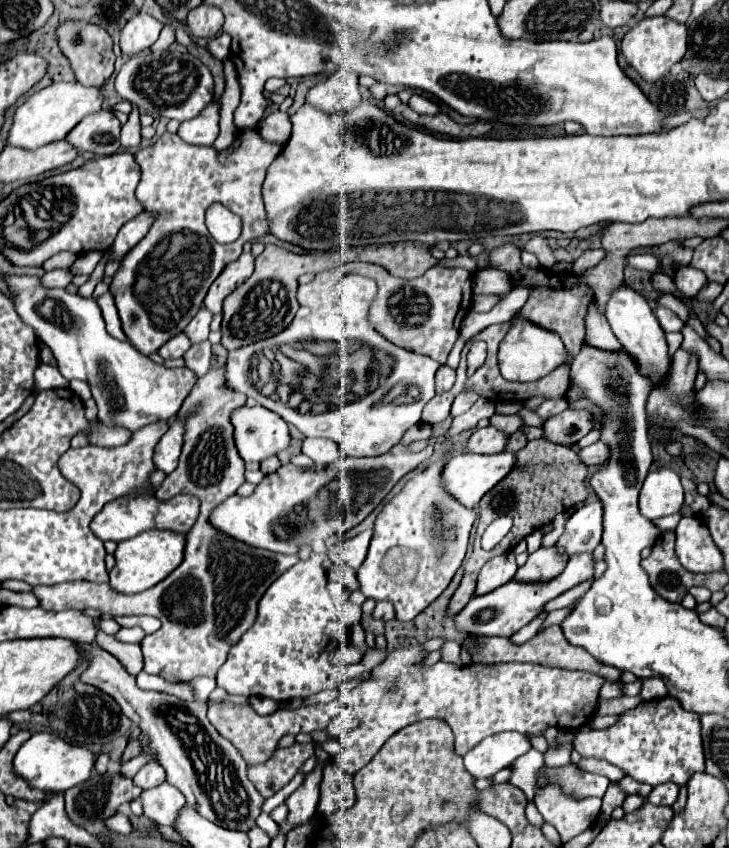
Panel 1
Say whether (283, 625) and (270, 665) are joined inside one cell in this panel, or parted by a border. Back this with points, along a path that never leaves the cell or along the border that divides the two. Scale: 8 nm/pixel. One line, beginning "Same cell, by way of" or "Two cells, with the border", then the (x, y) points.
Same cell, by way of (273, 644)

